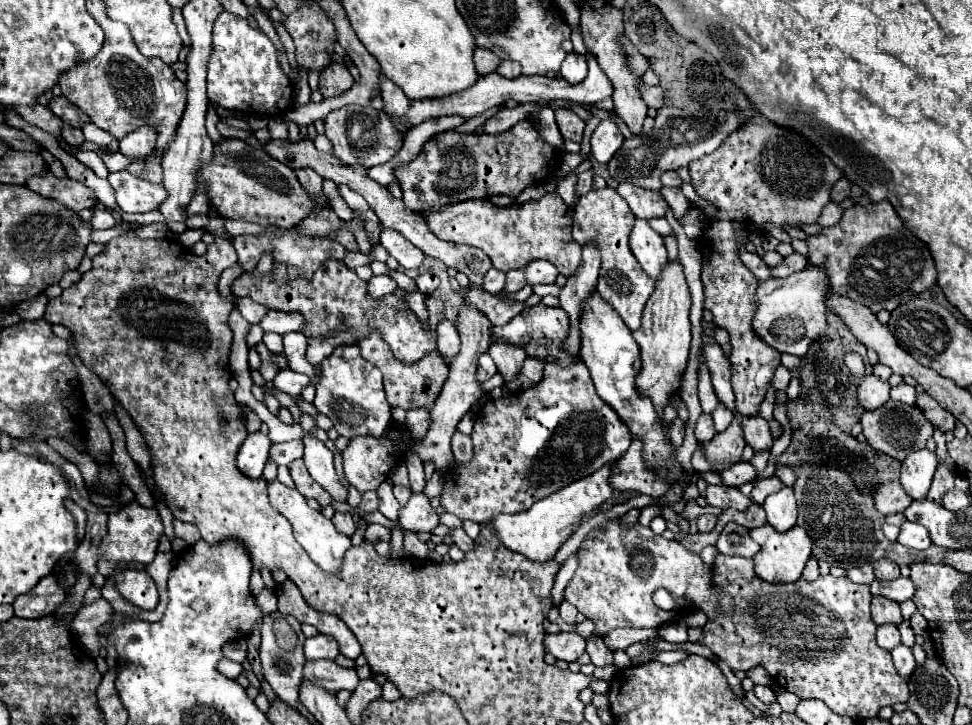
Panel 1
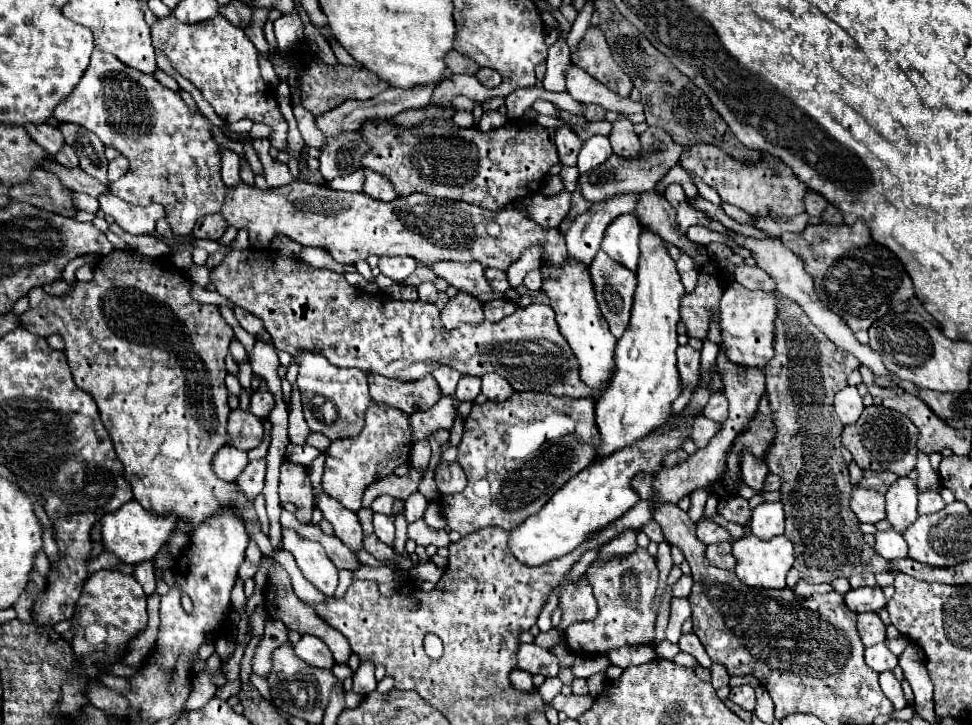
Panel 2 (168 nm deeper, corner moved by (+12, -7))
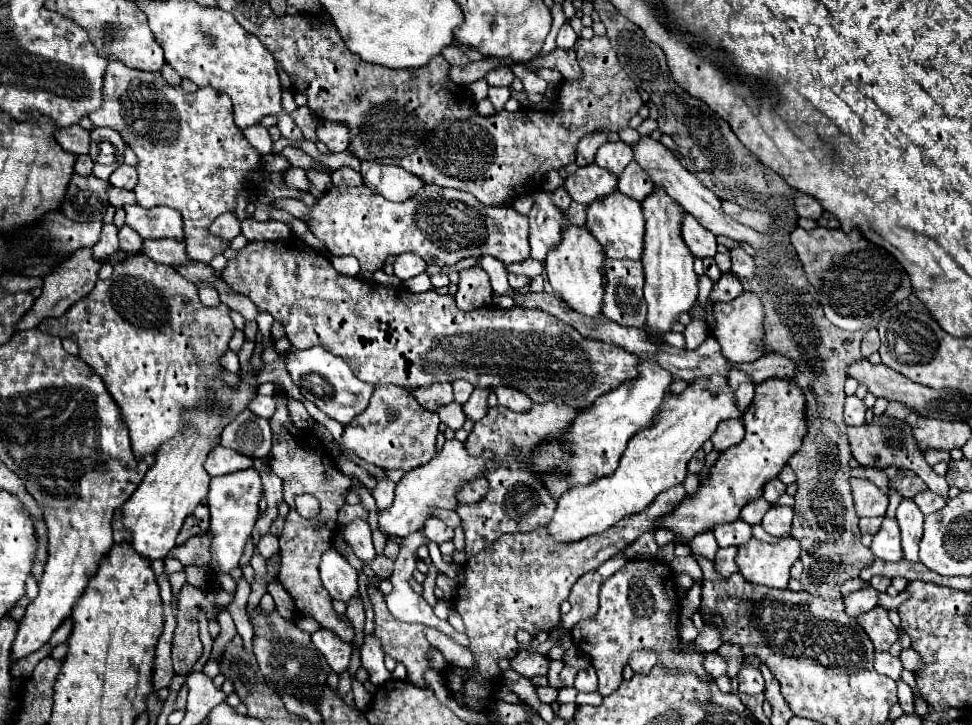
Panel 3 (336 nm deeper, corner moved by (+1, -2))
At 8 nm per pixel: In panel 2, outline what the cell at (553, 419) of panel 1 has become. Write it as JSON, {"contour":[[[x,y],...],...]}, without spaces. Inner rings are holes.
{"contour":[[[522,391],[522,393],[514,393],[506,403],[494,403],[494,401],[486,401],[484,405],[474,403],[472,411],[464,423],[464,437],[458,445],[458,457],[456,461],[462,465],[466,477],[468,477],[468,485],[462,493],[456,495],[444,495],[440,497],[440,507],[444,511],[444,517],[448,521],[448,527],[452,531],[458,531],[462,537],[470,535],[474,531],[480,531],[482,527],[490,527],[490,525],[498,525],[506,531],[512,531],[514,527],[518,527],[518,523],[524,523],[530,515],[534,515],[536,511],[540,511],[544,507],[544,503],[568,481],[572,479],[576,473],[580,473],[582,469],[586,469],[594,457],[596,457],[596,443],[598,443],[598,427],[594,423],[594,399],[570,399],[570,397],[552,397],[552,395],[544,395],[544,393],[530,393],[530,391]]]}

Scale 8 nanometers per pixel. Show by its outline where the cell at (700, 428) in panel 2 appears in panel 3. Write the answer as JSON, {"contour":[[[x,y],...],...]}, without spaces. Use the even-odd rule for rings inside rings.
{"contour":[[[735,418],[735,420],[723,420],[717,426],[715,434],[711,436],[711,442],[713,442],[717,452],[723,452],[723,450],[739,444],[743,440],[743,436],[745,436],[745,428],[743,428],[743,422],[739,418]]]}

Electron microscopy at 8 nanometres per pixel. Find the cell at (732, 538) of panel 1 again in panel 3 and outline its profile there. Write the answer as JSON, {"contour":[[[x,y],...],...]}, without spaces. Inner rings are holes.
{"contour":[[[735,546],[719,548],[717,554],[715,554],[715,566],[717,566],[717,570],[721,570],[721,574],[725,574],[725,578],[729,578],[729,574],[739,570],[739,566],[735,562],[735,556],[737,556],[737,548]]]}

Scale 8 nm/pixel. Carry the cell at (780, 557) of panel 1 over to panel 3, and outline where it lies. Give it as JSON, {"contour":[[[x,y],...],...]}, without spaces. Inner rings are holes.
{"contour":[[[785,536],[775,544],[759,542],[751,538],[739,546],[737,564],[739,572],[753,584],[765,584],[771,588],[787,588],[791,580],[791,566],[799,560],[801,546],[797,538]]]}

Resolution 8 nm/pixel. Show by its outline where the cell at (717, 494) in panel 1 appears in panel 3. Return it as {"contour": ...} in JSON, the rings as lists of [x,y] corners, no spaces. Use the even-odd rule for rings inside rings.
{"contour":[[[757,498],[753,502],[749,502],[743,510],[741,510],[741,520],[745,520],[747,524],[759,524],[765,516],[765,498]]]}

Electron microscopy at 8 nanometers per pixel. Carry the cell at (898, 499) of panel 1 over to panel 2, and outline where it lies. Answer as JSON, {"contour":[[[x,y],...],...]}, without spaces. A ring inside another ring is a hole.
{"contour":[[[854,487],[850,493],[850,509],[856,513],[860,523],[878,523],[886,517],[884,495],[874,489]]]}

